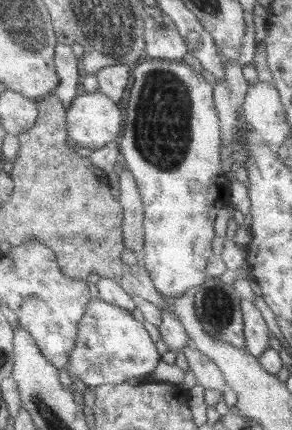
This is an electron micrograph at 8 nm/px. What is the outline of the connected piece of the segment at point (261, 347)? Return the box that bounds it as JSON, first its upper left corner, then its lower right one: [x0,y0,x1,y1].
[239,299,271,359]

